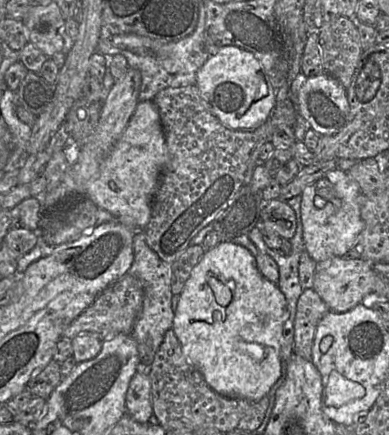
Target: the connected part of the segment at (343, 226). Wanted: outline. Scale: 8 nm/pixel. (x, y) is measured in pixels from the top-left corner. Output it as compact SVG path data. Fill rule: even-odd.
M341 169L327 171L320 179L307 185L301 195L301 221L305 250L316 262L345 257L364 228L360 213L358 183Z

